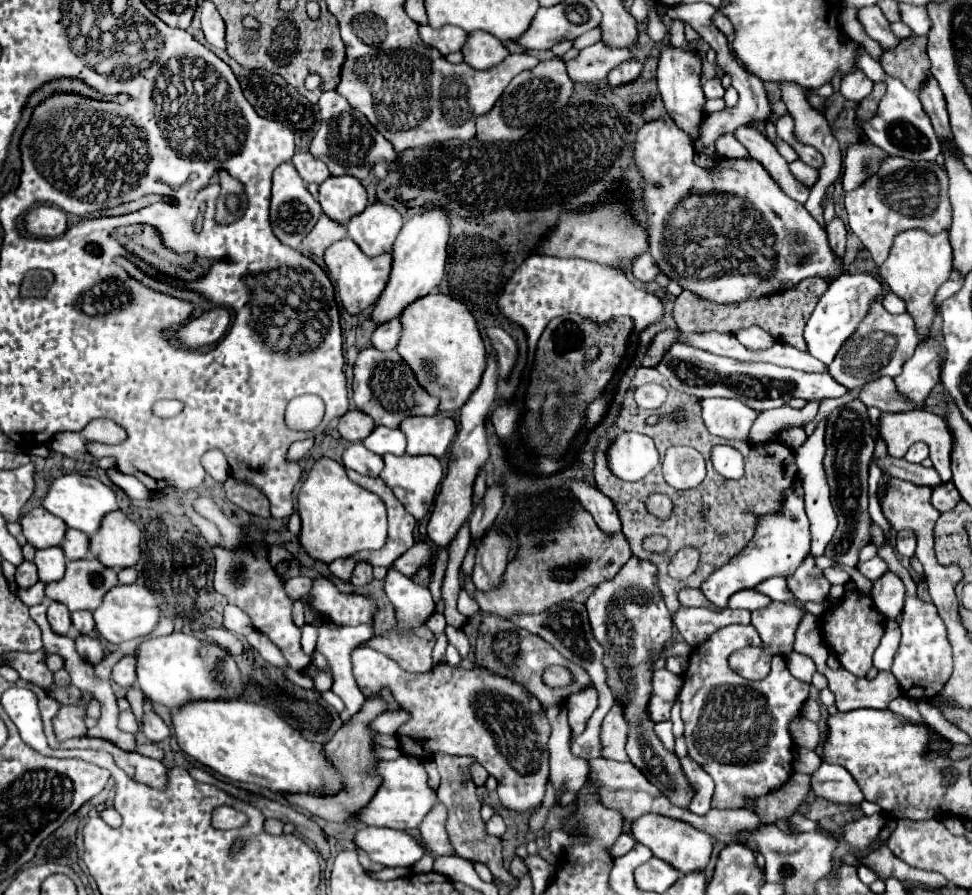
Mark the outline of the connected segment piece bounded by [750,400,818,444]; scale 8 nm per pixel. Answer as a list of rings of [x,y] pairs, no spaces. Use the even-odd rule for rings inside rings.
[[[812,400],[806,402],[806,406],[802,408],[782,406],[782,408],[766,410],[756,418],[750,430],[750,442],[762,444],[762,442],[768,442],[770,436],[774,436],[774,432],[782,434],[788,428],[804,428],[816,418],[816,414],[818,414],[818,402],[812,402]]]

